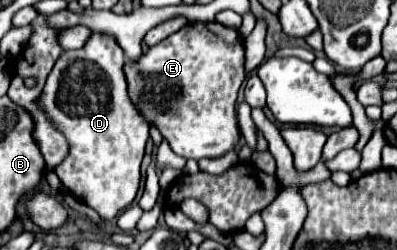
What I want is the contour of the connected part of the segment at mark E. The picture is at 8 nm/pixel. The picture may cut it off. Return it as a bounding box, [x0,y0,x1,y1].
[126,22,244,158]

